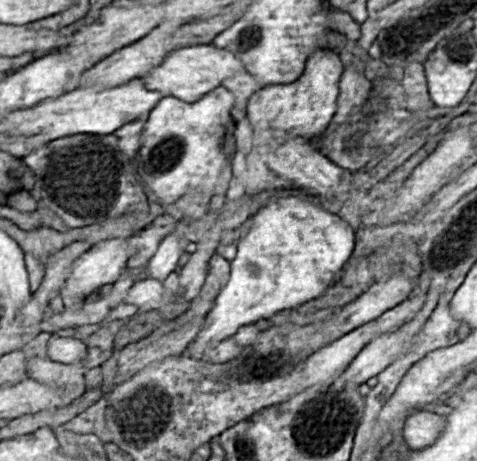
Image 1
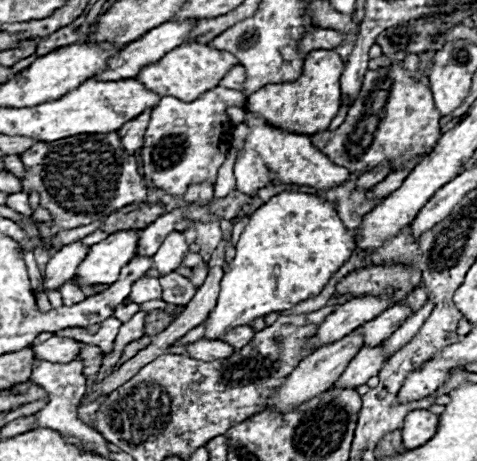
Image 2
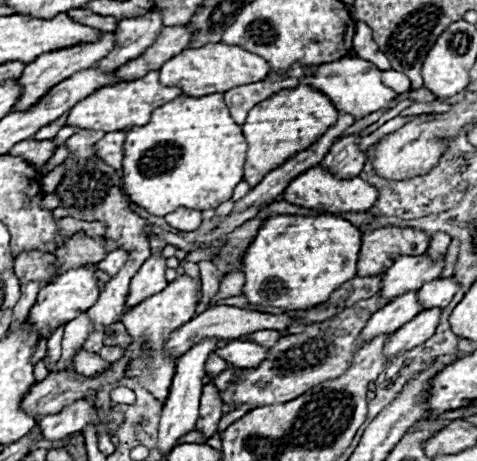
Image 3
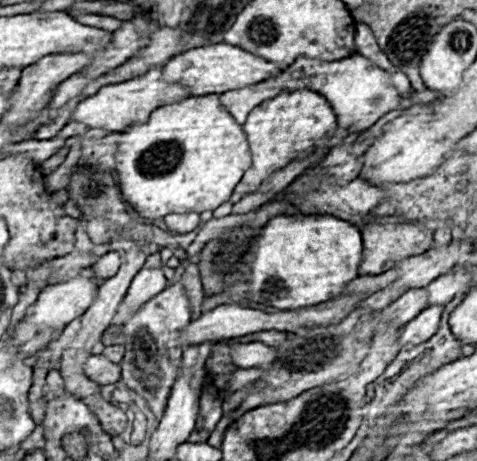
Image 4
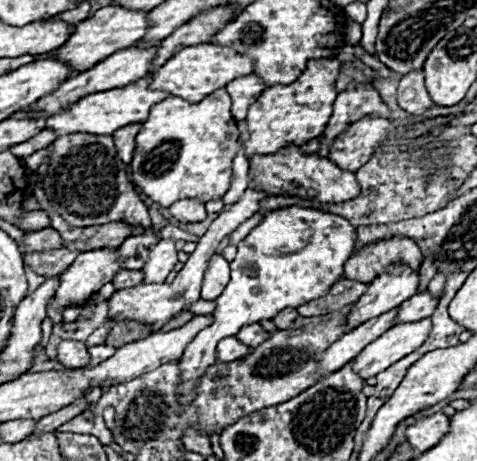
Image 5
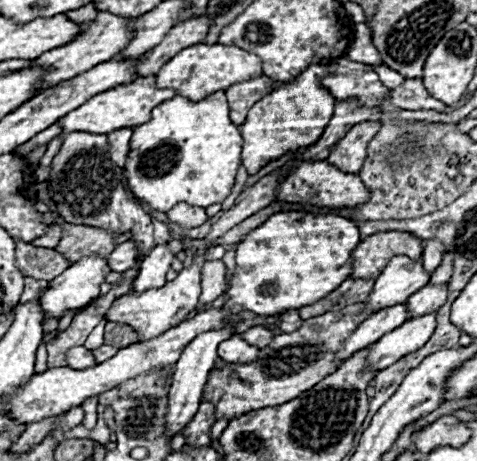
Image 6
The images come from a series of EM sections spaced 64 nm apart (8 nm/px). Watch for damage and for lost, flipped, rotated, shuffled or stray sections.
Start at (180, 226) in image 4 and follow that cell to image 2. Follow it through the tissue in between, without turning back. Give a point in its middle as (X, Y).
(198, 194)

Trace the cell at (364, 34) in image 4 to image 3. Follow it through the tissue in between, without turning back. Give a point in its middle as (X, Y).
(364, 47)

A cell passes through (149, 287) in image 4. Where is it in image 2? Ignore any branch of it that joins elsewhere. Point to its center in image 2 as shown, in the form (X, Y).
(169, 257)

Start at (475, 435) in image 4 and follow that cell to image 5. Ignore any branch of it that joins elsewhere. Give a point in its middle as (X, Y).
(422, 436)

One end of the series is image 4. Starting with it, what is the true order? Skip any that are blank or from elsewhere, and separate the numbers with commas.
4, 3, 6, 5, 1, 2

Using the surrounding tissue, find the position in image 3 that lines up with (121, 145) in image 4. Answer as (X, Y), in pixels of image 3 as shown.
(121, 145)

